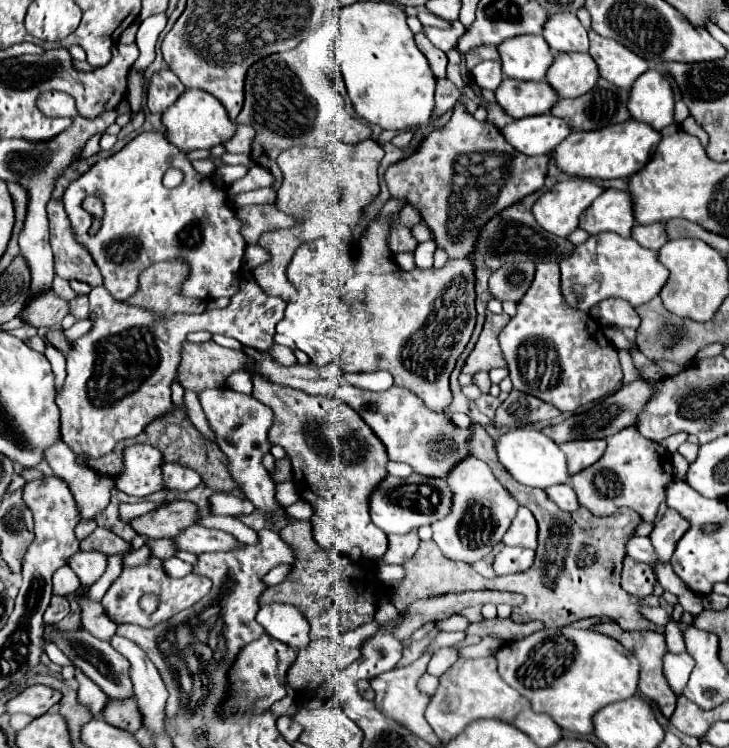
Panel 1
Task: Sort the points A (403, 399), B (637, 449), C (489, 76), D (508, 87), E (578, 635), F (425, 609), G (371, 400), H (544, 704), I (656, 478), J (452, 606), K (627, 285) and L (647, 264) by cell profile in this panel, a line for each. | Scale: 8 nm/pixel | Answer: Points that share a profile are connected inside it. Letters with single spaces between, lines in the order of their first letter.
A G
B I
C
D
E H
F J
K L

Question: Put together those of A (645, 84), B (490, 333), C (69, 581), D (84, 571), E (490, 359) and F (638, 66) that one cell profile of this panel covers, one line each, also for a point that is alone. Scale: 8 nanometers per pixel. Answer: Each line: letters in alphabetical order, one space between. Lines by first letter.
A
B E
C
D
F

